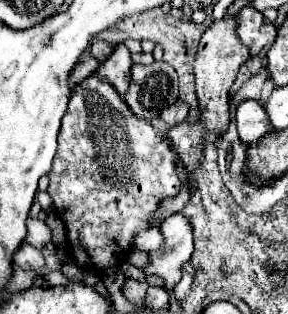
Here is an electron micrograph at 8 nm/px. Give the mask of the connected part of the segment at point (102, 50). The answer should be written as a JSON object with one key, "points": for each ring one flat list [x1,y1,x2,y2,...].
{"points":[[95,40,93,46,91,46,91,56,97,58,99,62,105,62,105,58,107,58,111,52,113,52,113,46,109,46,109,44,103,42,103,40]]}

